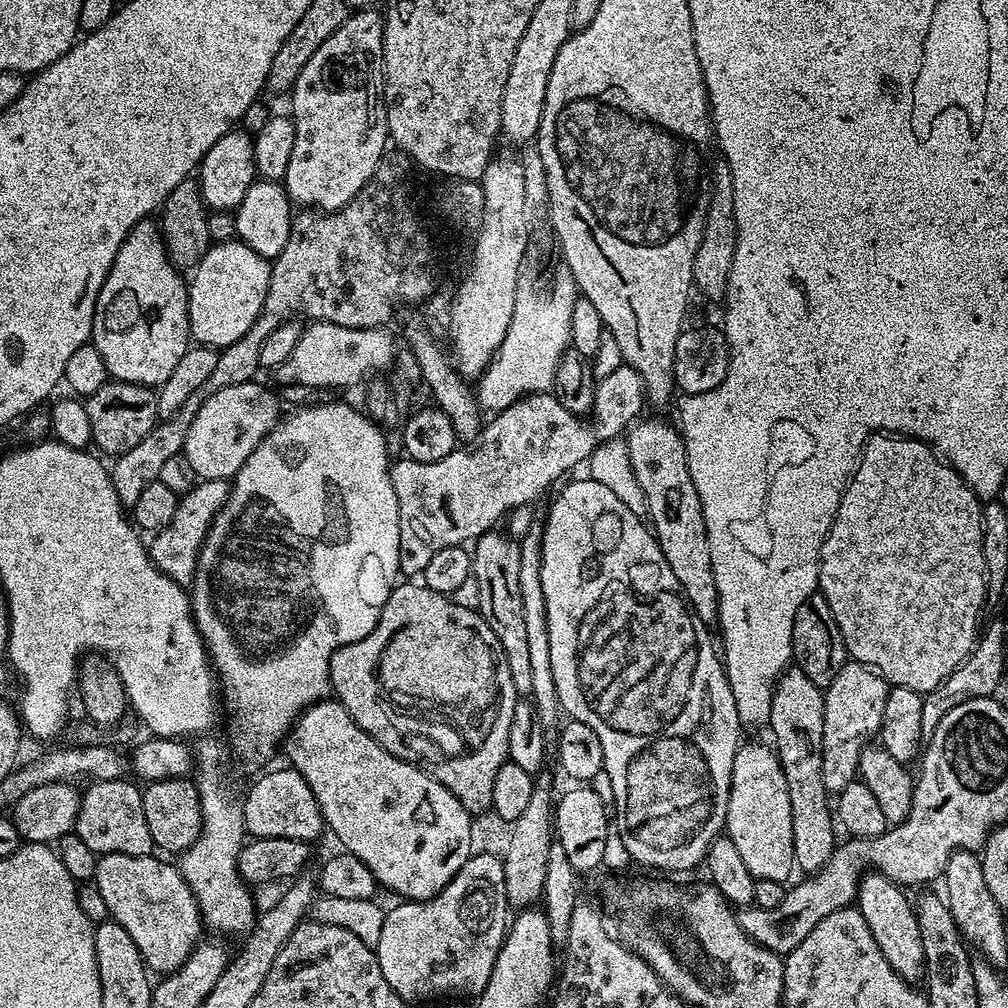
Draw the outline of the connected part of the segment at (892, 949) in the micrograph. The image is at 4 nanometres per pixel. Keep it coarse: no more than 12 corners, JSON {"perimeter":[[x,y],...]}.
{"perimeter":[[868,870],[854,904],[904,980],[926,976],[922,933],[901,885]]}

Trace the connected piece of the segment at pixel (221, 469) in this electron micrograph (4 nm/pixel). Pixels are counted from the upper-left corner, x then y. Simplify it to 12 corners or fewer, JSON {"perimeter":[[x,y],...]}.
{"perimeter":[[256,383],[200,403],[182,453],[200,480],[231,481],[281,419]]}

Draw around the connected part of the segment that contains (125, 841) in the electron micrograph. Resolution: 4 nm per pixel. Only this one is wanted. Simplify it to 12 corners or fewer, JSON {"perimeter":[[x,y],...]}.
{"perimeter":[[83,789],[74,834],[106,854],[153,855],[143,791]]}

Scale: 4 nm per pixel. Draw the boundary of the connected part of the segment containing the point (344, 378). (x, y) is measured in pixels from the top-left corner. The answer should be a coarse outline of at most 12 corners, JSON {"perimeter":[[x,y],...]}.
{"perimeter":[[313,321],[272,376],[342,388],[396,358],[384,328]]}

